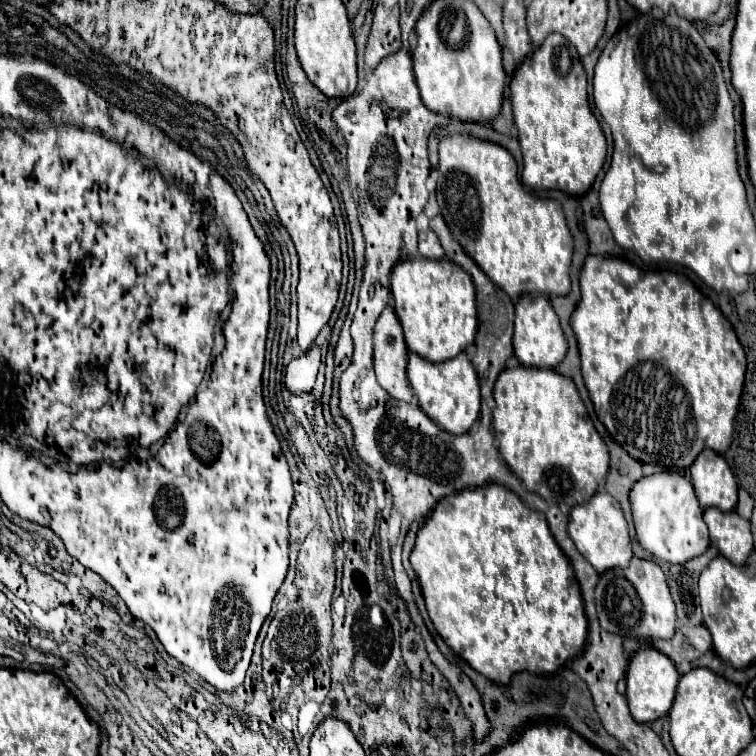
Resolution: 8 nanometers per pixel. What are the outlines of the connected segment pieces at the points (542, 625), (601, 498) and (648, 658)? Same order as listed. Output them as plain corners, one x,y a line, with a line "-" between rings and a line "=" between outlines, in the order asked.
500,484
478,486
474,490
464,490
464,492
458,492
458,494
452,494
452,496
446,496
444,500
440,500
440,504
436,504
436,508
426,518
424,526
418,530
416,544
410,554
410,564
418,576
422,596
426,600
426,608
428,608
428,614
430,614
430,620
432,620
436,632
458,656
462,656
476,672
480,672
482,676
486,676
492,682
508,684
510,676
514,672
522,672
522,670
530,670
536,674
556,672
560,666
574,660
584,648
584,642
588,636
588,622
586,622
586,614
584,614
580,586
578,586
578,580
574,576
574,570
572,570
568,558
554,542
554,538
548,530
548,524
544,520
544,514
528,508
512,490
508,490
=
596,492
588,502
576,504
570,510
568,536
576,544
578,552
596,568
598,574
606,572
608,568
616,568
616,566
626,568
626,564
632,558
630,536
628,536
624,514
620,510
620,504
606,492
=
652,646
638,648
632,654
628,672
626,672
626,698
628,698
634,720
644,724
644,722
654,722
654,720
662,718
664,714
668,714
668,710
672,708
672,702
674,702
678,680
680,680
680,674
676,672
676,666
672,664
672,660
668,656
664,656
662,652
658,652

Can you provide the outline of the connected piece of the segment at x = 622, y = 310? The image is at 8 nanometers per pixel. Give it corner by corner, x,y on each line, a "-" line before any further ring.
588,256
582,270
580,270
580,304
576,306
576,312
572,314
572,330
578,340
580,360
582,360
582,376
586,382
586,388
590,392
590,398
594,402
594,410
600,418
600,422
606,426
610,436
638,462
646,464
658,464
670,470
676,468
688,468
696,456
712,448
718,454
724,454
732,442
734,432
734,418
742,396
744,386
744,374
746,374
746,356
744,350
736,338
736,332
732,330
732,324
722,316
722,312
714,306
710,298
700,294
694,284
684,276
676,272
644,272
638,266
622,260
622,258
604,258
604,256

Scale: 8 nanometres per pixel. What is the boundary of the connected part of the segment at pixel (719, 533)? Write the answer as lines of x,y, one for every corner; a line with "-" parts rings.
716,508
704,510
704,522
710,530
710,542
726,556
732,564
740,566
752,552
750,522
732,512
720,512

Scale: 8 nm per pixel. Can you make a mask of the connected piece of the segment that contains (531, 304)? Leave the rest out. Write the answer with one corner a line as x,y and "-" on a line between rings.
526,294
516,304
514,320
514,354
524,366
536,368
556,368
568,350
566,338
558,324
558,316
546,296

